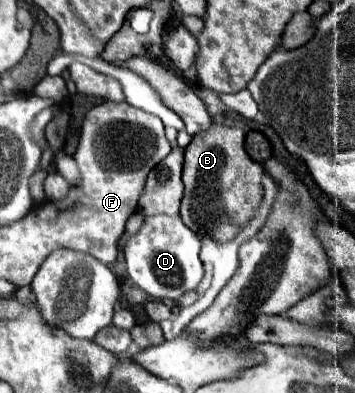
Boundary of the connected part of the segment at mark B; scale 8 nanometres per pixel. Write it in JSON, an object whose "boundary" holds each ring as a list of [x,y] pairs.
{"boundary":[[[213,125],[207,131],[197,133],[189,143],[189,147],[185,149],[185,163],[183,163],[185,195],[181,201],[181,219],[197,235],[211,235],[217,241],[233,239],[239,227],[255,215],[261,203],[261,197],[263,197],[261,175],[263,175],[263,167],[255,163],[245,151],[245,131],[241,127]]]}

